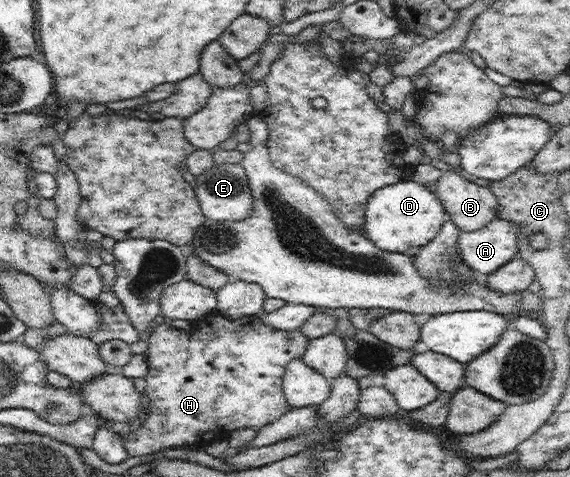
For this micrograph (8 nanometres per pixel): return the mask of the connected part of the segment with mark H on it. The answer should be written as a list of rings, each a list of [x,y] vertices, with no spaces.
[[[215,310],[195,321],[190,331],[175,328],[168,320],[154,327],[147,339],[145,353],[149,362],[145,378],[150,405],[145,424],[122,437],[129,456],[149,455],[177,447],[206,447],[214,440],[227,440],[236,429],[251,427],[259,431],[264,425],[287,413],[289,405],[282,388],[285,368],[291,360],[302,357],[310,339],[300,329],[275,329],[265,325],[262,313],[229,319]]]

